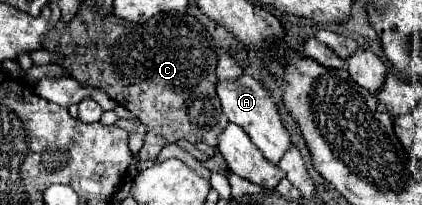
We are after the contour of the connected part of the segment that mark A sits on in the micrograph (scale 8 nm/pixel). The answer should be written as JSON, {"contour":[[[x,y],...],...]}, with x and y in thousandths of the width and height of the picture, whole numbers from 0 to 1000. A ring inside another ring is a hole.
{"contour":[[[590,361],[566,371],[562,390],[519,390],[514,400],[514,468],[524,488],[528,556],[543,576],[543,595],[571,615],[600,683],[600,702],[637,771],[642,790],[661,790],[661,771],[675,751],[680,712],[690,702],[685,644],[666,595],[666,566],[656,546],[656,517],[637,449]]]}

